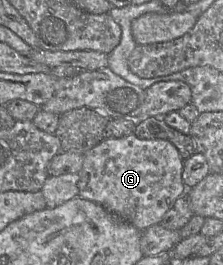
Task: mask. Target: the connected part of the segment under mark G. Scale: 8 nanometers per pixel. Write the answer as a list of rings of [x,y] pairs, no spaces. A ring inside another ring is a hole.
[[[134,134],[119,139],[105,138],[84,154],[83,167],[79,172],[78,197],[100,204],[116,217],[144,232],[160,224],[176,200],[188,191],[182,179],[183,168],[184,160],[170,141],[140,139]]]

